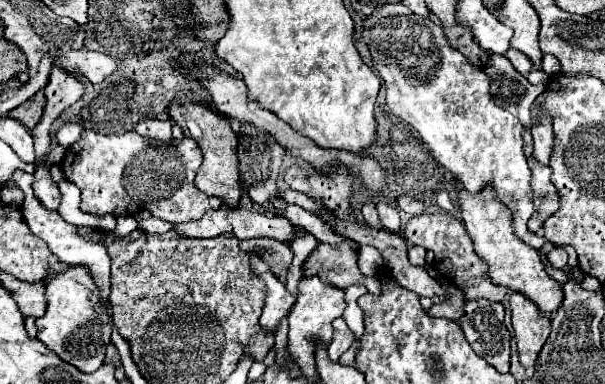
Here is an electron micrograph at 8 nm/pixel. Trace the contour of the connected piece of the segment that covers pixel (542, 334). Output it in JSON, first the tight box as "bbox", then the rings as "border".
{"bbox":[509,292,551,368],"border":[[[519,292],[511,294],[509,304],[511,304],[511,322],[515,330],[517,350],[519,350],[519,362],[523,368],[531,368],[551,332],[549,318],[543,318],[537,306]]]}

